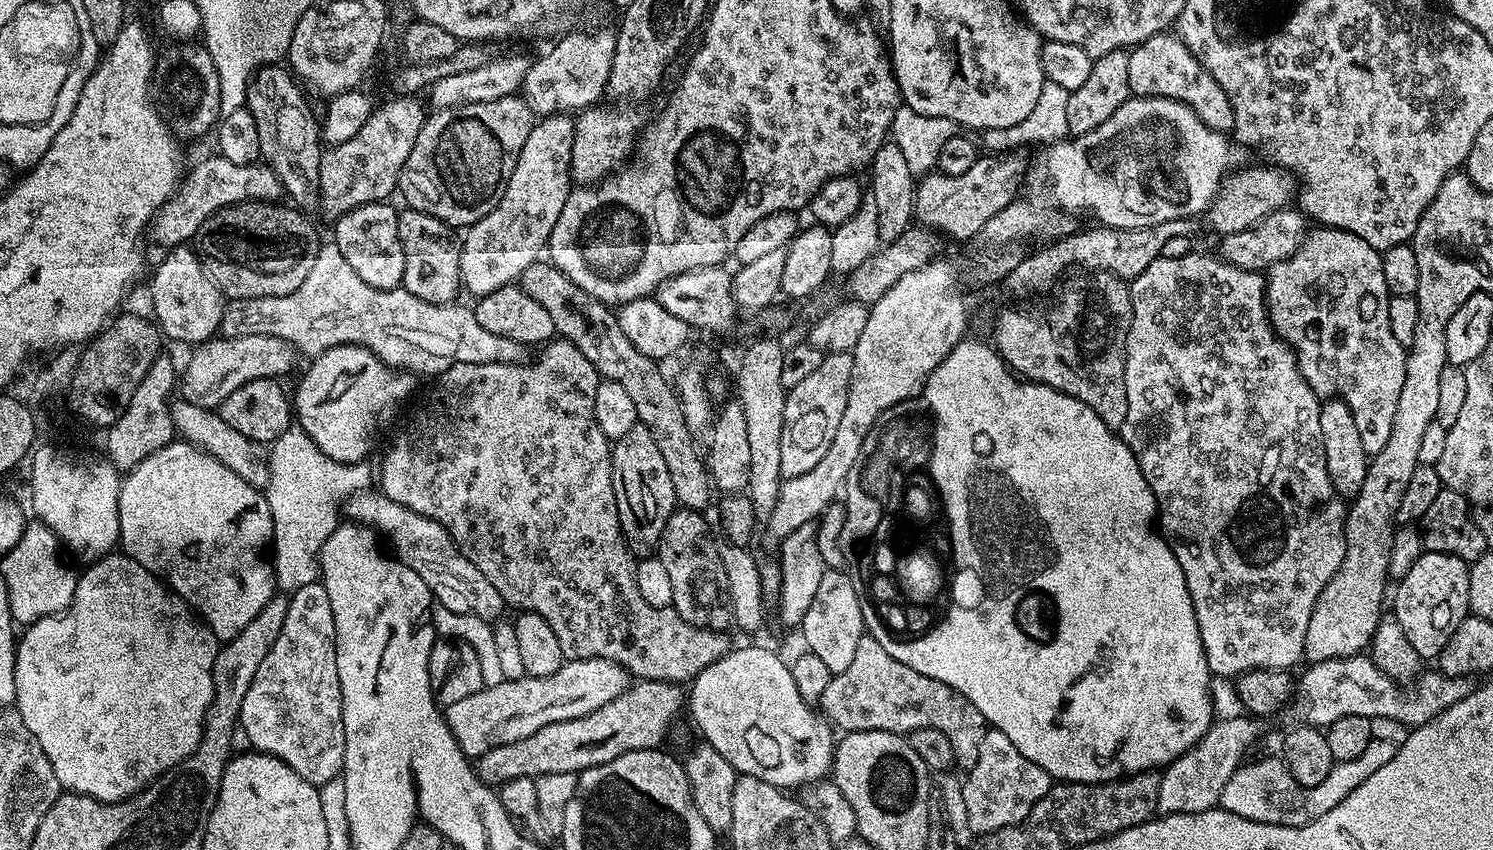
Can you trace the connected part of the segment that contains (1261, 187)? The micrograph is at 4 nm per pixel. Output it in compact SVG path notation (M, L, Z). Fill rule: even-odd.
M1275 166L1263 167L1244 168L1241 172L1224 177L1220 193L1212 199L1206 213L1208 224L1216 231L1217 237L1229 236L1238 230L1250 230L1270 214L1280 212L1293 203L1298 188L1296 177Z

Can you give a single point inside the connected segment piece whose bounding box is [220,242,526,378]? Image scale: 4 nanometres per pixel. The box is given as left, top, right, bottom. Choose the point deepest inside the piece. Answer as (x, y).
(333, 307)

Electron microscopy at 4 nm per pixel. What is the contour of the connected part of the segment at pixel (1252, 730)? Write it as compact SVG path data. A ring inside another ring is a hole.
M1244 714L1233 720L1217 719L1212 723L1206 734L1189 752L1179 756L1174 763L1160 772L1156 812L1160 816L1198 814L1217 807L1226 782L1230 782L1230 774L1234 774L1240 767L1245 759L1244 751L1247 750L1248 743L1260 732L1255 723L1259 724Z

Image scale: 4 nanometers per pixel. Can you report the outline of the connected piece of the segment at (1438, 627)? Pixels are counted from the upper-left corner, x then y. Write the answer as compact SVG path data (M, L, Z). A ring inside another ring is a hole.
M1424 550L1408 572L1399 577L1394 617L1407 641L1425 661L1435 661L1439 657L1442 646L1450 642L1450 634L1454 634L1464 617L1469 615L1468 569L1469 565L1462 558Z

